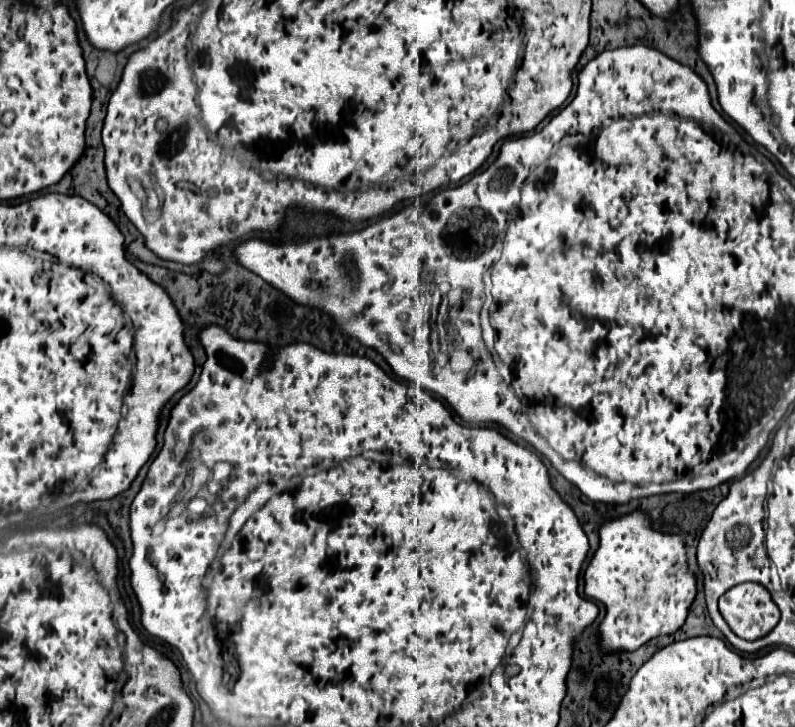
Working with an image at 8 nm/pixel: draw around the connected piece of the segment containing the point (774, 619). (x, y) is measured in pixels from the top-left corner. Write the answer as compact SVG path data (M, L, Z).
M753 582L727 590L719 598L718 608L729 628L745 640L763 638L779 622L779 608L769 590Z

